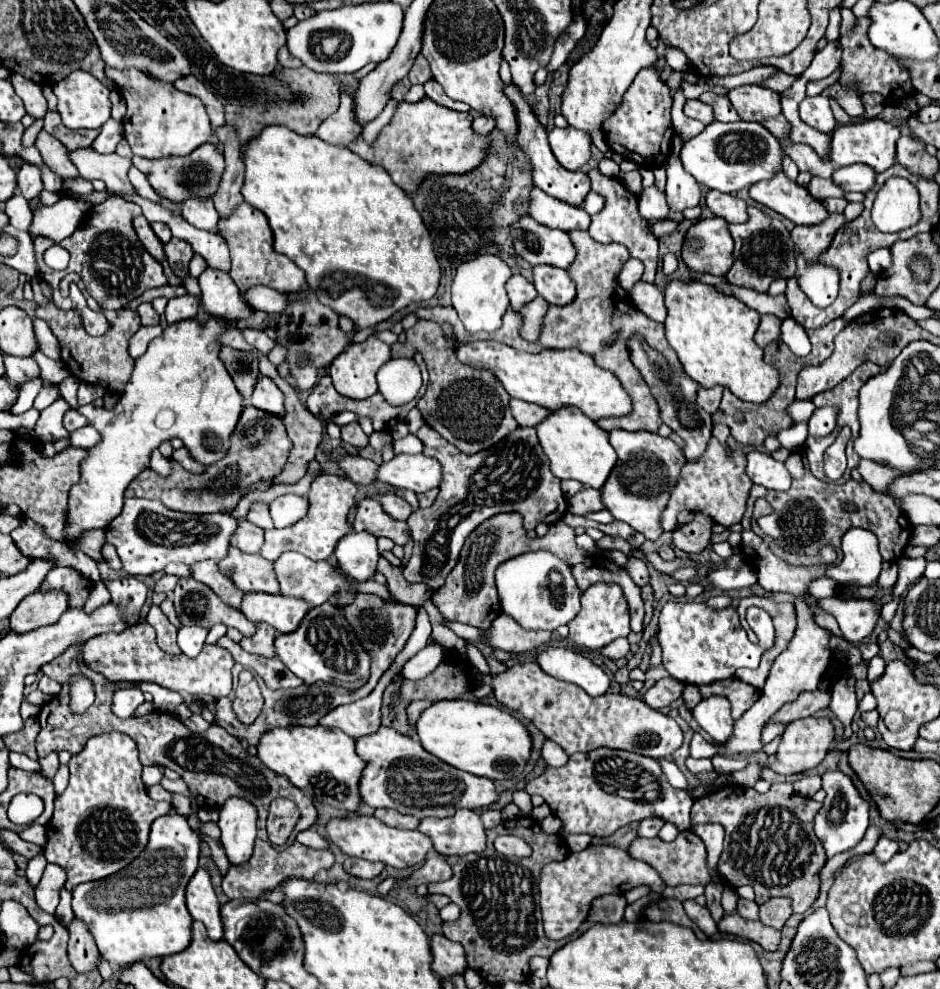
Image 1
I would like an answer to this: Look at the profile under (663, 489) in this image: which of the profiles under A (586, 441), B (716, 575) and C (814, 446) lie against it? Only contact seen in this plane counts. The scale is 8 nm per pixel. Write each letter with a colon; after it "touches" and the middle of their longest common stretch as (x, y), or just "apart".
A: touches (615, 461)
B: apart
C: apart

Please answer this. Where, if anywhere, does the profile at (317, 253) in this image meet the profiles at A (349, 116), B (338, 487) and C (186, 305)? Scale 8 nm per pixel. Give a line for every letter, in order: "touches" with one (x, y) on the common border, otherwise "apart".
A: touches (329, 143)
B: apart
C: apart

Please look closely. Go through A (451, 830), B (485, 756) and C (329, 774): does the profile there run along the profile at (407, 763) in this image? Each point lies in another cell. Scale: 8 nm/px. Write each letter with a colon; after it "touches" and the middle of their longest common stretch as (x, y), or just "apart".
A: touches (451, 815)
B: touches (447, 762)
C: touches (361, 771)

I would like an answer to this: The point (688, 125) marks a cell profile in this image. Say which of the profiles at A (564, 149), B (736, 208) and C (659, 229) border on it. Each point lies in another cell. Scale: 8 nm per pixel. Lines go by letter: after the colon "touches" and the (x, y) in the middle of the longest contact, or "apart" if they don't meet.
A: apart
B: apart
C: apart

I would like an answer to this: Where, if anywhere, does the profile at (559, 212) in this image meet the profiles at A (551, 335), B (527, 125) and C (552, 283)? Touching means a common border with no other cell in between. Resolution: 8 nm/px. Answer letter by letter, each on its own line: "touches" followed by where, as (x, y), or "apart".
A: touches (577, 228)
B: touches (556, 196)
C: apart

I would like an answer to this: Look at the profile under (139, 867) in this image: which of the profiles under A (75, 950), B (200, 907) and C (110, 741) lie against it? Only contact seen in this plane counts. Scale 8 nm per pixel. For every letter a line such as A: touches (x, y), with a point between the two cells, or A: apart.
A: touches (91, 936)
B: touches (184, 895)
C: touches (132, 860)

